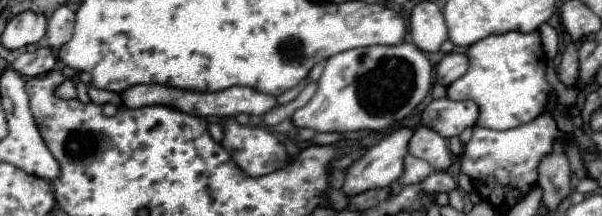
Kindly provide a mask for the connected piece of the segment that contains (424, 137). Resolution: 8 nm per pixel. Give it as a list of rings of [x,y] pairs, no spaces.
[[[427,126],[415,128],[409,140],[409,152],[429,162],[435,170],[447,170],[451,166],[451,152],[449,152],[447,140]]]

